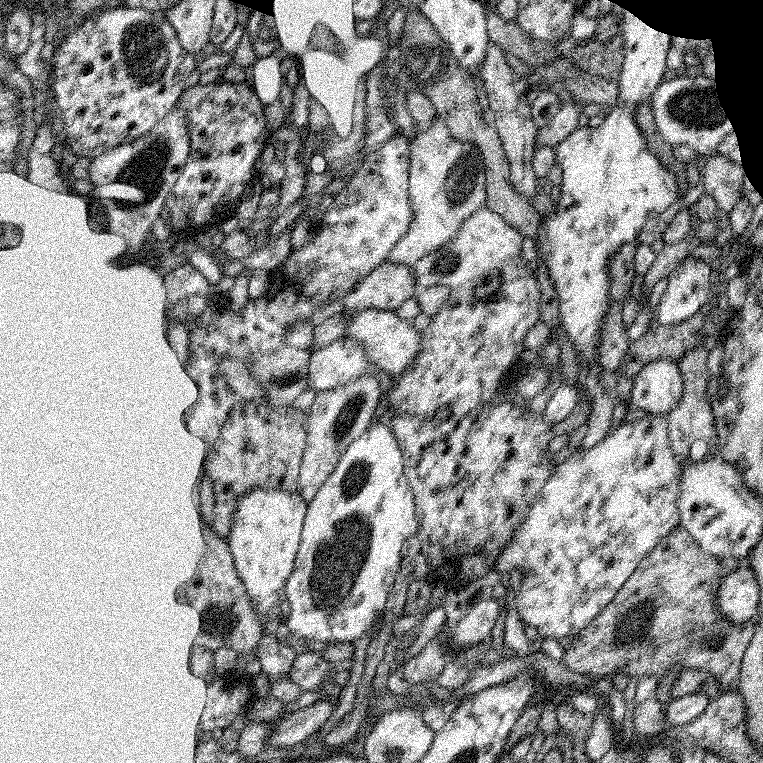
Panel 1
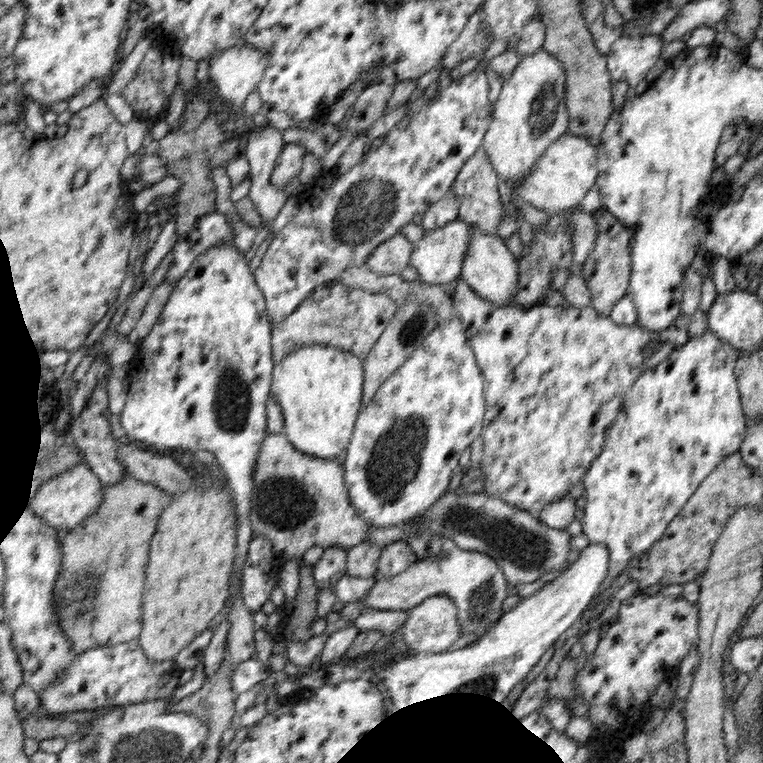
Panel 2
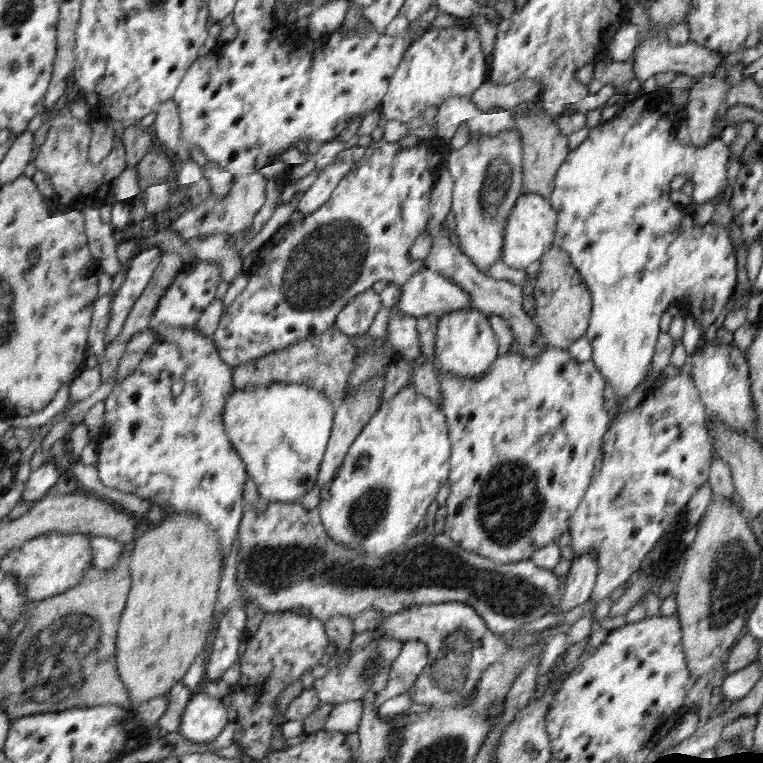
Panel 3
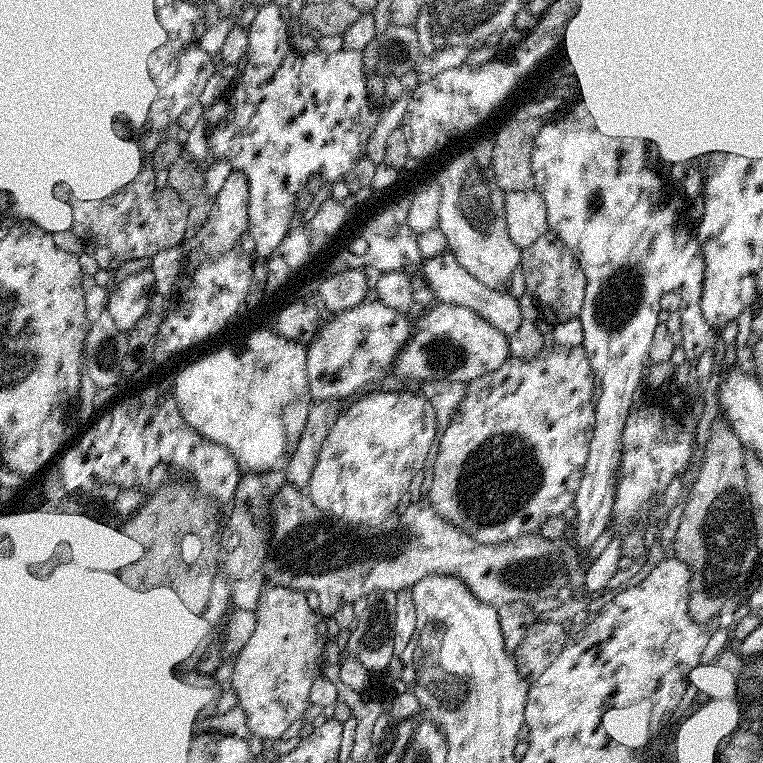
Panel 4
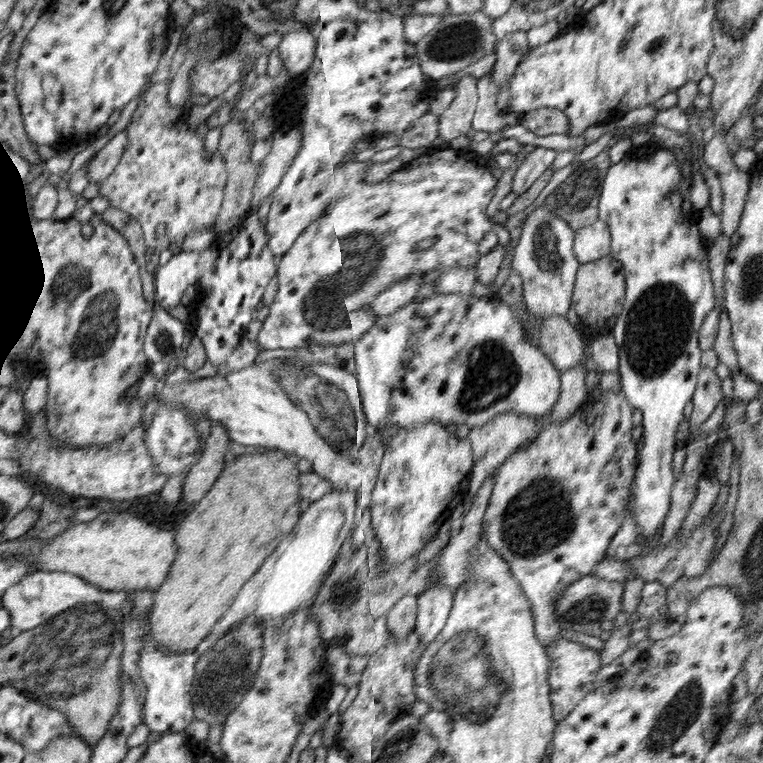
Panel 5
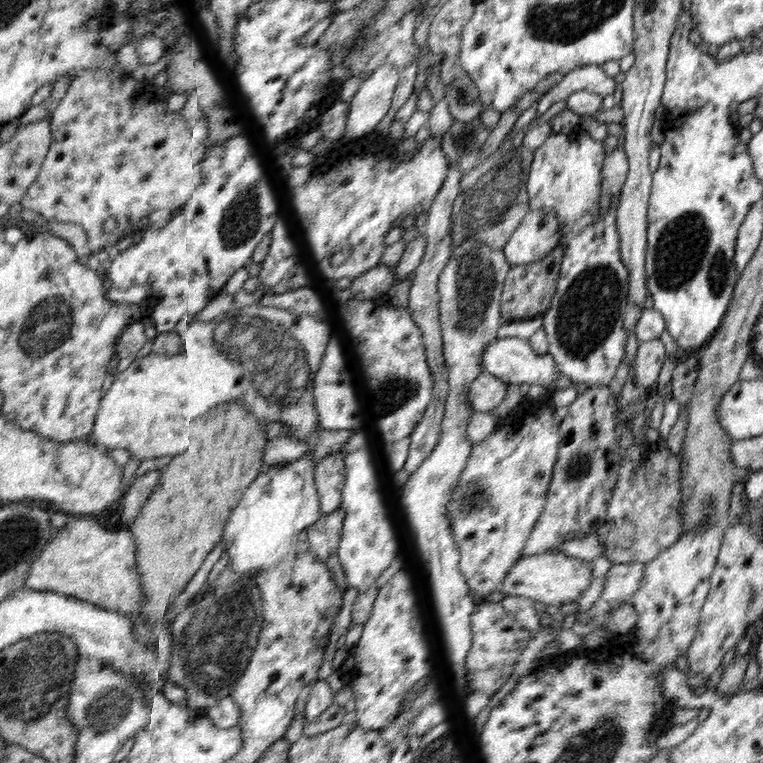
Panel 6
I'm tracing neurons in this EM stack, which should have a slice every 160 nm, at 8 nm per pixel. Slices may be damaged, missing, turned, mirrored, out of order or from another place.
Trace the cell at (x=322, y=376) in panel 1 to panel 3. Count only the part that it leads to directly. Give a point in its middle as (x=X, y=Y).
(x=427, y=293)

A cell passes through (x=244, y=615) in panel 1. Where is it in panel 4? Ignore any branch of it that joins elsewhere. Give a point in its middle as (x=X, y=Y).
(x=312, y=550)

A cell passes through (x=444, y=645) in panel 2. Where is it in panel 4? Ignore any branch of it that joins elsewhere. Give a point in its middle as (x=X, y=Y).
(x=406, y=614)

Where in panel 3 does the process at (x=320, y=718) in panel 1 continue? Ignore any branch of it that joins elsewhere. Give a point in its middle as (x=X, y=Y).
(x=462, y=649)

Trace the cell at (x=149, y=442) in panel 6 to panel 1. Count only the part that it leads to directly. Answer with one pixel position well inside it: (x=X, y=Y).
(x=265, y=543)

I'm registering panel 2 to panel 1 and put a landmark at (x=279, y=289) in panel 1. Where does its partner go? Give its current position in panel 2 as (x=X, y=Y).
(x=382, y=176)

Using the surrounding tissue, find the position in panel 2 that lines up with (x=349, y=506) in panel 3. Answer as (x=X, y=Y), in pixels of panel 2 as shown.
(x=376, y=454)

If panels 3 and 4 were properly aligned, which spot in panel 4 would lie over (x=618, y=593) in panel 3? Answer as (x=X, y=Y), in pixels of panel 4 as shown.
(x=612, y=567)

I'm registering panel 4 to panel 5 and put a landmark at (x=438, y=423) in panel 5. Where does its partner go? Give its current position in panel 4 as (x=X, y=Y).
(x=383, y=406)

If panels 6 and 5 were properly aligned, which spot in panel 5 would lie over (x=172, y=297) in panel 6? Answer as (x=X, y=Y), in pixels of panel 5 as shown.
(x=202, y=308)

